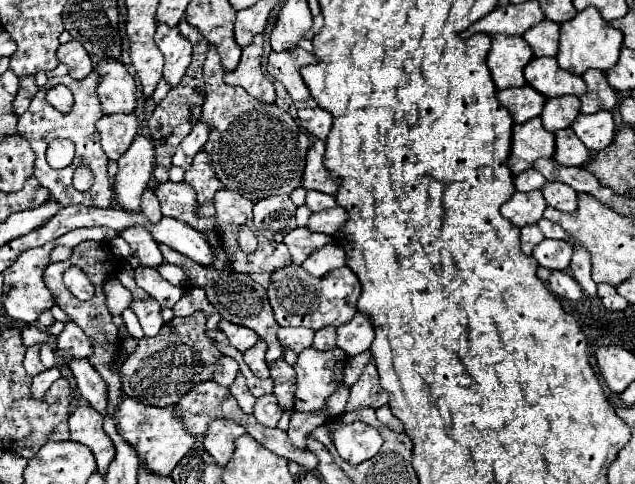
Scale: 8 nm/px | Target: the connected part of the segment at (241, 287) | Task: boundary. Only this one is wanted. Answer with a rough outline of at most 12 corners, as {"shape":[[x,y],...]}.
{"shape":[[166,244],[192,286],[232,324],[268,342],[266,362],[284,354],[266,290],[248,274],[198,266]]}

